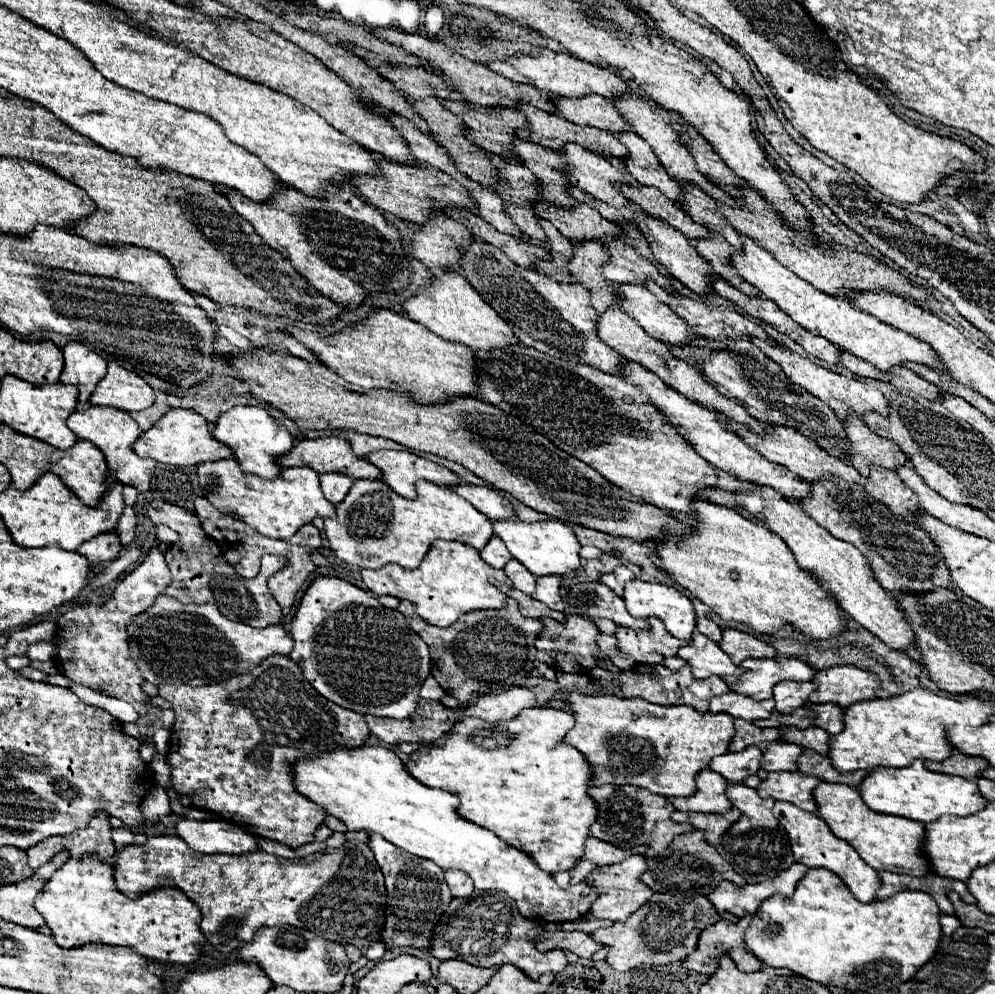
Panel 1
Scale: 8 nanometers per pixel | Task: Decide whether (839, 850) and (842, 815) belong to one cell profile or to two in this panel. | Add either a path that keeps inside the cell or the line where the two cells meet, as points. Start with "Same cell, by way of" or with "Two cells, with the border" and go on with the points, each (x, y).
Two cells, with the border (816, 814), (826, 822), (833, 836), (852, 845), (856, 853), (872, 869), (878, 872)

